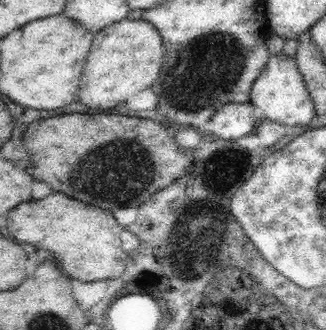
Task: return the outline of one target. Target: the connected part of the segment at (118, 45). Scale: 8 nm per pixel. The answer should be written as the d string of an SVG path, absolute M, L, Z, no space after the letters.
M141 18L115 22L93 36L91 52L83 68L83 78L79 86L79 98L85 106L91 108L113 108L119 102L125 102L133 94L149 88L161 72L163 64L163 44L156 28Z

